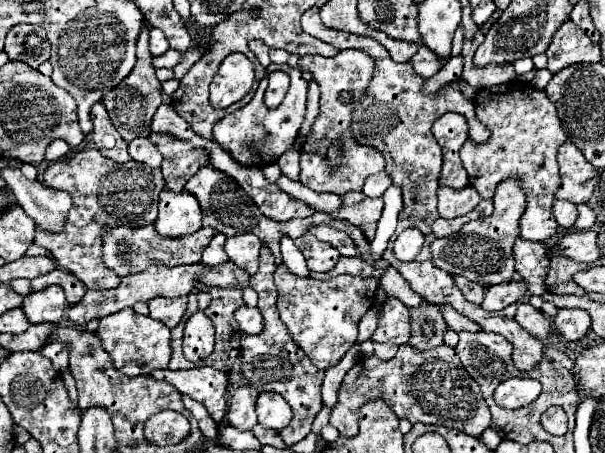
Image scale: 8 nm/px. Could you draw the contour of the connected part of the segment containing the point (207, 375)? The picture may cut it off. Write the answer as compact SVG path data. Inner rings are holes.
M199 367L189 371L155 369L149 375L157 381L167 381L181 395L203 403L215 423L223 423L227 413L227 373L215 371L213 367Z

